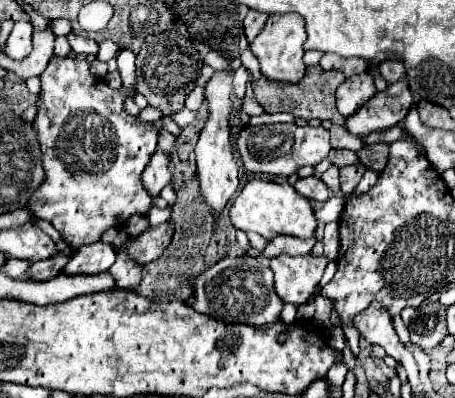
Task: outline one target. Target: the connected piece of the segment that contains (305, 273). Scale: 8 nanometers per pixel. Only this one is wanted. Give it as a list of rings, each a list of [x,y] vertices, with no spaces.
[[[277,256],[271,258],[271,270],[275,272],[275,290],[283,302],[295,306],[313,298],[329,260],[325,256]]]

